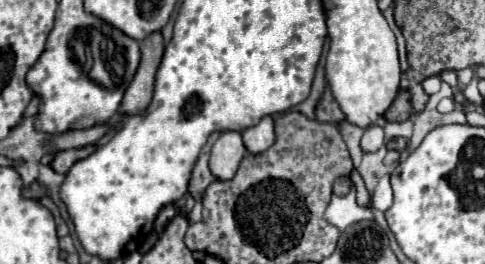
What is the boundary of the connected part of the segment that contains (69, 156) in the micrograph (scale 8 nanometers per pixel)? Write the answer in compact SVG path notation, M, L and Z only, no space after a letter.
M88 145L88 147L78 147L78 149L68 149L68 151L58 151L56 157L54 157L54 161L52 161L52 167L54 167L58 173L64 175L74 161L88 157L92 151L94 151L94 147L90 147L90 145Z

